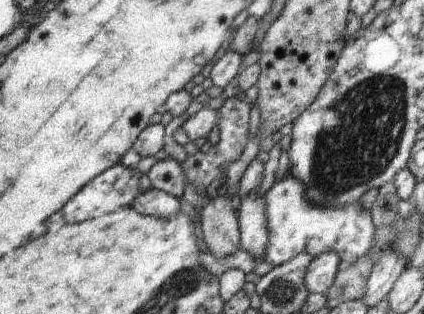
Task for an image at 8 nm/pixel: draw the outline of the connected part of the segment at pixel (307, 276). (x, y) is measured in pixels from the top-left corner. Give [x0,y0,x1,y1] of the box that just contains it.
[302,252,342,294]

